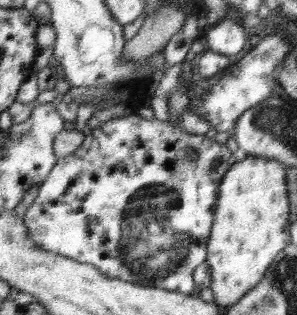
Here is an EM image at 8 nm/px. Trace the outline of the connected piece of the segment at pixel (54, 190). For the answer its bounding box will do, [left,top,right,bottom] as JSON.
[23,80,239,294]

